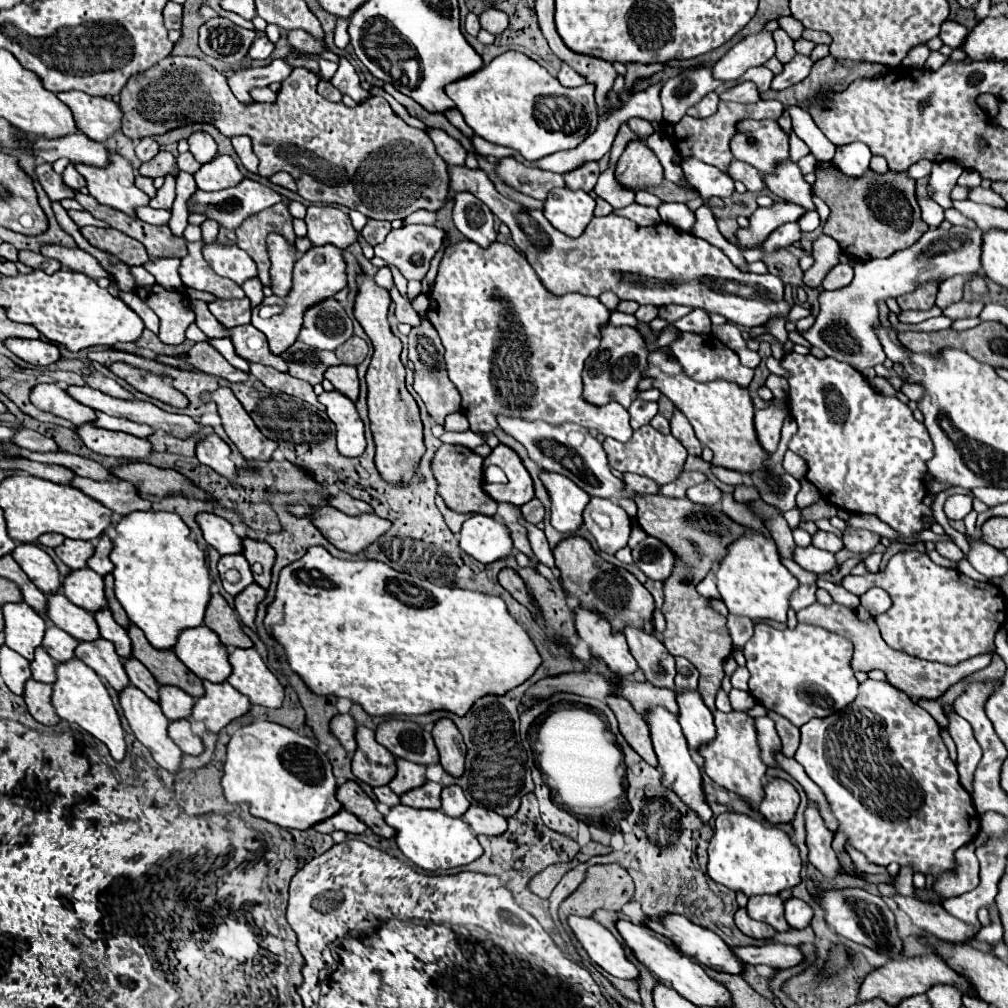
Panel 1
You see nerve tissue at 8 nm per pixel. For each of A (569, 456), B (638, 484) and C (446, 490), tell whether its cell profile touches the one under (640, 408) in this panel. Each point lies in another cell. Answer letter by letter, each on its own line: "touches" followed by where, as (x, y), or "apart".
A: apart
B: apart
C: apart

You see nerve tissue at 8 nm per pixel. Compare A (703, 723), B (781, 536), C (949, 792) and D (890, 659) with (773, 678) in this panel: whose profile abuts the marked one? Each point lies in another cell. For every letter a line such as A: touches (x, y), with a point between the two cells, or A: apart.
A: apart
B: apart
C: touches (835, 712)
D: touches (835, 633)

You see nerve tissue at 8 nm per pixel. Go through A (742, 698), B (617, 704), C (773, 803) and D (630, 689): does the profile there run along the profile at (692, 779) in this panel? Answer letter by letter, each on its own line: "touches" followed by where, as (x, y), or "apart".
A: apart
B: touches (651, 740)
C: apart
D: touches (659, 706)

